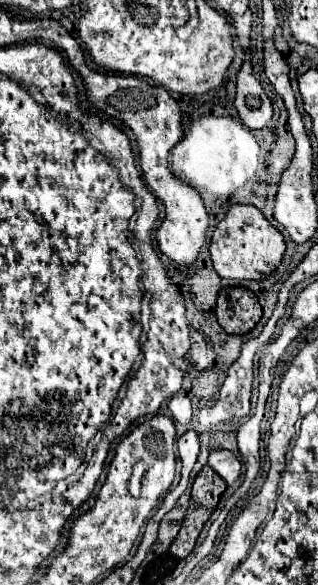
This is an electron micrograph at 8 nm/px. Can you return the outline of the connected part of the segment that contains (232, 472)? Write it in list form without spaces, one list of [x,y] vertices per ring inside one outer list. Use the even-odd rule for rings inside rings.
[[[210,452],[208,456],[208,464],[228,482],[228,484],[234,484],[238,478],[240,478],[240,472],[242,472],[242,464],[240,460],[232,454],[232,452]]]

